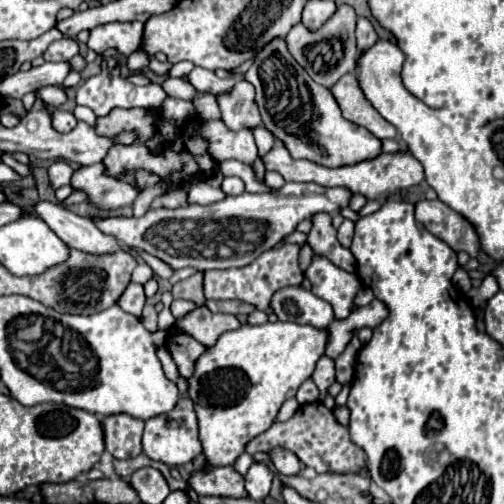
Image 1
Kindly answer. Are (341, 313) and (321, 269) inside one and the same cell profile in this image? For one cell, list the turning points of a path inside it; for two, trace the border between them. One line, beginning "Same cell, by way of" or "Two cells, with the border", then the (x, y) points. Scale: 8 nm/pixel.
Same cell, by way of (327, 285), (329, 274)

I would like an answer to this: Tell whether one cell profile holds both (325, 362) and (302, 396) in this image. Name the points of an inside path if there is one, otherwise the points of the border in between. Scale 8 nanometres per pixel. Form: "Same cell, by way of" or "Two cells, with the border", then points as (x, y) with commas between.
Two cells, with the border (311, 378), (314, 380), (314, 383), (318, 388), (319, 401)

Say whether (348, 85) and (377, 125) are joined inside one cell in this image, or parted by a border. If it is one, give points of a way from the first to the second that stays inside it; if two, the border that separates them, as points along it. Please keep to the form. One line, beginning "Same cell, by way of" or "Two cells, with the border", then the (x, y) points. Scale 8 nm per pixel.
Same cell, by way of (360, 105)

